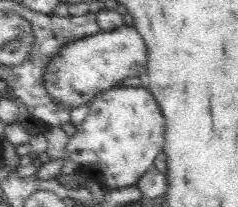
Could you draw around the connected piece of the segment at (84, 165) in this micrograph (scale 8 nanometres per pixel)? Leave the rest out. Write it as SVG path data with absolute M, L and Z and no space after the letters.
M121 85L93 97L89 106L84 121L77 126L77 132L67 142L68 159L76 163L77 171L103 188L113 190L138 185L143 174L154 166L155 158L164 151L165 119L153 93L148 87Z

